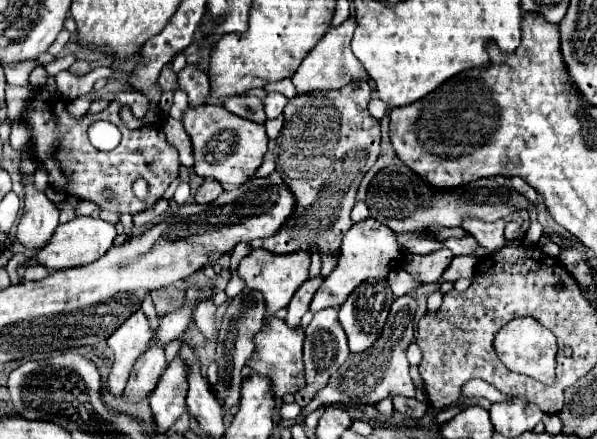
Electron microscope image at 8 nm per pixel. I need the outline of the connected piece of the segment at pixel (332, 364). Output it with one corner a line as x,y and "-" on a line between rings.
324,309
318,311
312,319
312,323
304,329
304,375
306,375
306,387
296,393
296,403
304,405
304,397
312,397
318,389
322,389
328,383
328,377
348,359
350,349
346,343
346,333
338,321
338,309

